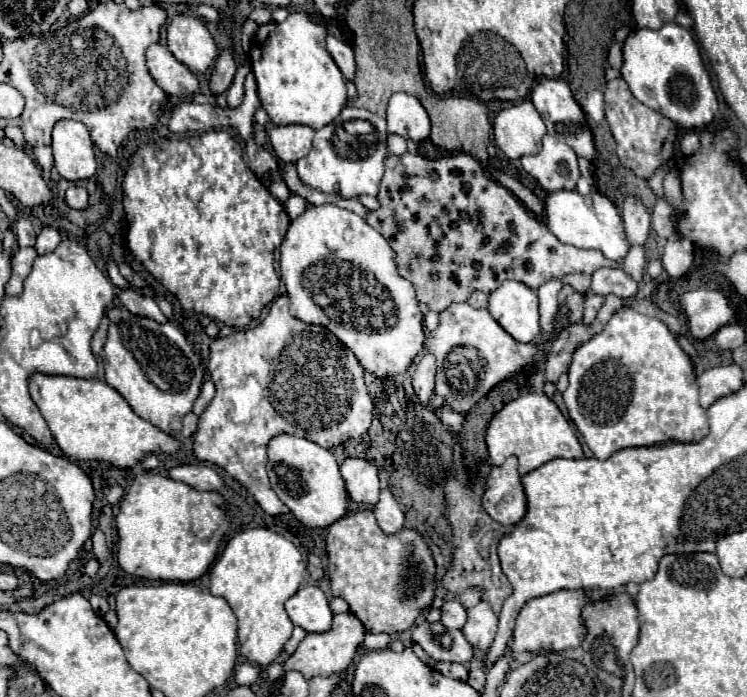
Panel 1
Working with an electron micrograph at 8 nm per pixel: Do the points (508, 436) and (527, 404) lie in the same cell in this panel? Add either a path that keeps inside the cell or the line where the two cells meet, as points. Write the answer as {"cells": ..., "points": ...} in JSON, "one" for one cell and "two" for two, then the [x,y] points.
{"cells":"one","points":[[504,418]]}

